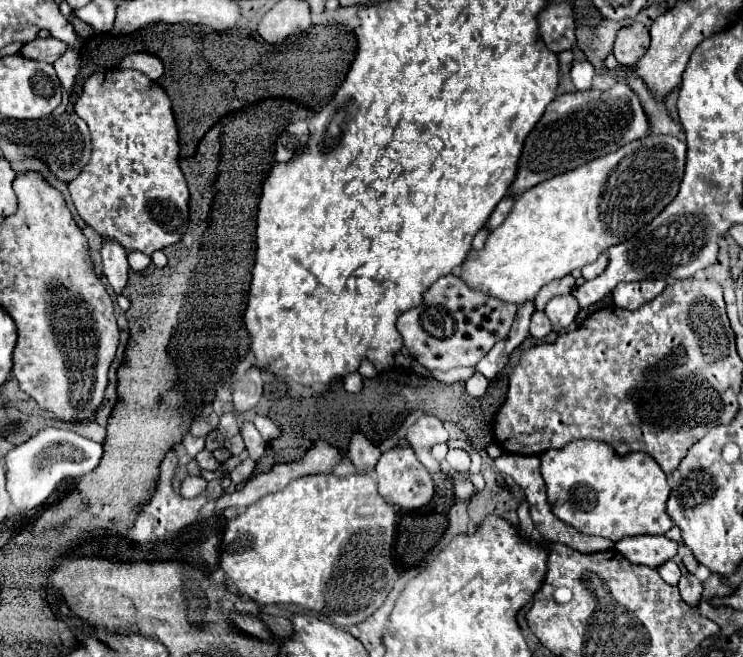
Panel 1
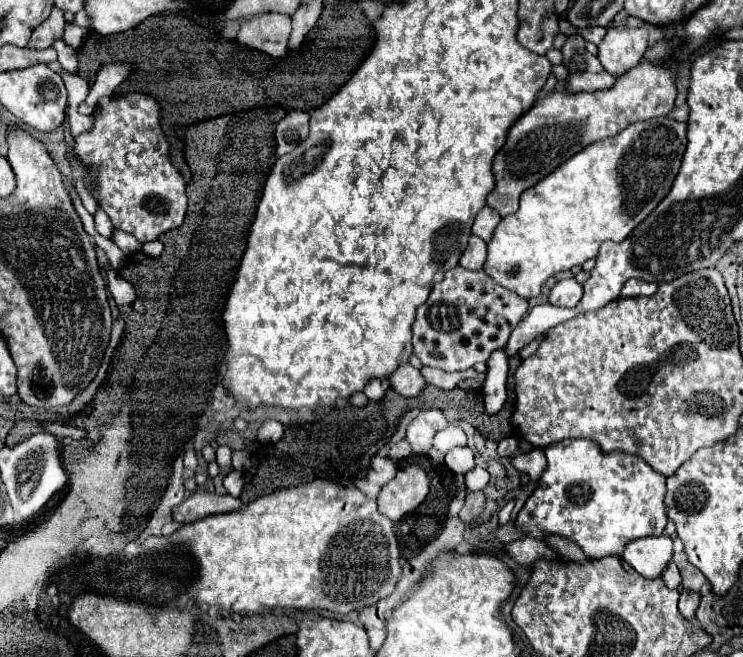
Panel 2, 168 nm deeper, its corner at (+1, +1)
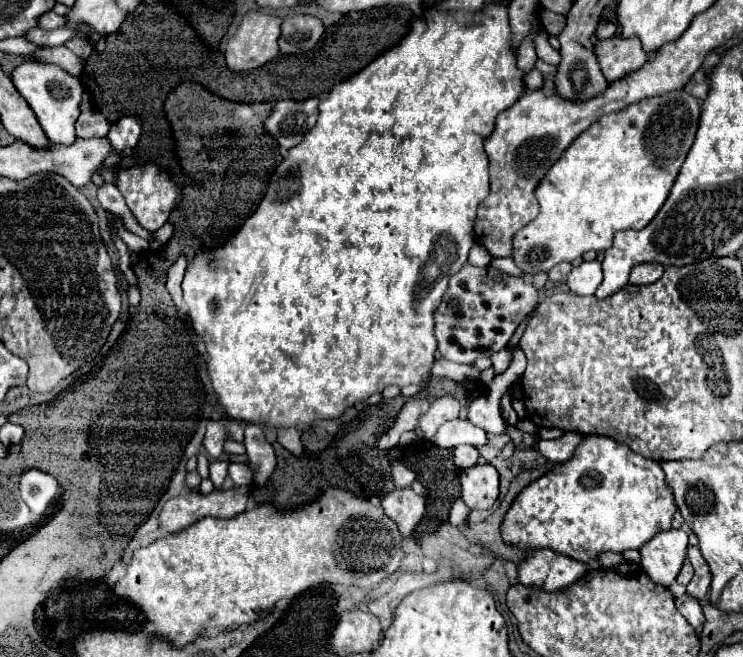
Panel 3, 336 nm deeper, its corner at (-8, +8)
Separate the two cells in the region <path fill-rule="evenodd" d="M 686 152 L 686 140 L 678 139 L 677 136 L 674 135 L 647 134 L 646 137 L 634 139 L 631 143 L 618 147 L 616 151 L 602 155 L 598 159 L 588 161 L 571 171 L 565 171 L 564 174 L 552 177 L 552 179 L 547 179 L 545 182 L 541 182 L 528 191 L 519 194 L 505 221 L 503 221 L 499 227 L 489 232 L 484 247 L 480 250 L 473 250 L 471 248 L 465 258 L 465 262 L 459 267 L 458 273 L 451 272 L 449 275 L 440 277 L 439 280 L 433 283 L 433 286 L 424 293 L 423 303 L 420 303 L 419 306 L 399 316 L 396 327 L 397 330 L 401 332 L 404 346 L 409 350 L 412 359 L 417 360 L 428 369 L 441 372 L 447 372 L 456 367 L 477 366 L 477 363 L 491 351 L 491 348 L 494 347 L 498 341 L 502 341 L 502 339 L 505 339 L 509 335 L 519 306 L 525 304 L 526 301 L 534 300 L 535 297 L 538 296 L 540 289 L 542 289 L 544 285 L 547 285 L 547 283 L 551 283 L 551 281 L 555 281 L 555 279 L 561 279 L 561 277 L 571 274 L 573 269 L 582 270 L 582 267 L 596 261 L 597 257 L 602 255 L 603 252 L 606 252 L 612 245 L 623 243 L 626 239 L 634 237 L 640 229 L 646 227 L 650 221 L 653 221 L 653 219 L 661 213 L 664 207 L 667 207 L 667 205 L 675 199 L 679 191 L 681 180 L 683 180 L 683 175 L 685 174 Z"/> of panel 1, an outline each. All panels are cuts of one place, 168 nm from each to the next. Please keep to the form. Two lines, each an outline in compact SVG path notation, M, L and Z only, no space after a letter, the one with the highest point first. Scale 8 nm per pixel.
M647 134L646 137L618 147L616 151L524 191L514 201L505 221L489 232L484 247L480 250L471 248L465 262L458 269L459 276L472 288L478 288L507 303L521 306L526 301L534 300L547 283L571 274L573 269L582 270L582 267L596 261L609 247L634 237L653 221L679 191L685 174L686 152L686 140L674 135Z
M457 272L440 277L424 293L423 303L402 313L396 323L413 360L428 369L447 372L456 367L477 366L491 348L505 339L519 306L472 288Z

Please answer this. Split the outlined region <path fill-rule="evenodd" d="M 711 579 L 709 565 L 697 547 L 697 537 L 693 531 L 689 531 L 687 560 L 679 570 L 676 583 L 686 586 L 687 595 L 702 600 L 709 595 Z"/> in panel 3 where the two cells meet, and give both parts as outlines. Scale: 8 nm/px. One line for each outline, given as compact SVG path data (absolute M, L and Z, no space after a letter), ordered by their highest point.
M689 531L688 535L687 559L694 567L694 574L691 582L686 585L686 593L697 600L705 599L710 592L711 570L697 547L697 537L693 531Z
M687 559L681 566L681 569L679 570L679 575L677 575L676 577L676 583L686 586L689 582L691 582L693 574L694 574L694 567L689 562L689 559Z

